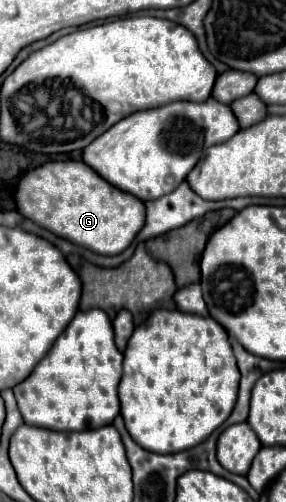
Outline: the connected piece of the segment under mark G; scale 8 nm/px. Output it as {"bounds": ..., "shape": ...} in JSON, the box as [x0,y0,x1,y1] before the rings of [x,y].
{"bounds":[16,161,144,255],"shape":[[[48,161],[30,169],[18,183],[16,205],[26,219],[100,255],[120,255],[144,227],[144,201],[112,187],[84,161]]]}

